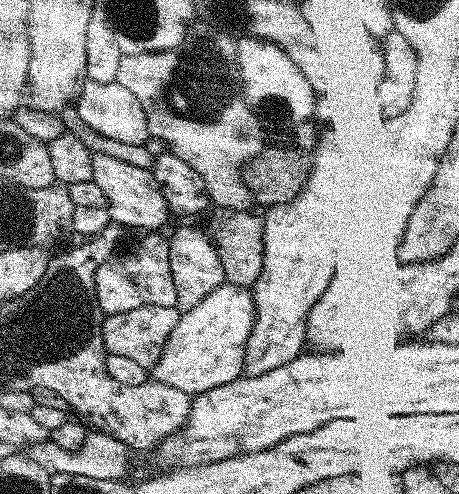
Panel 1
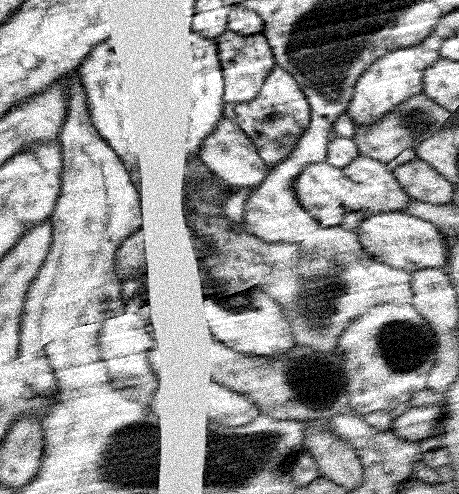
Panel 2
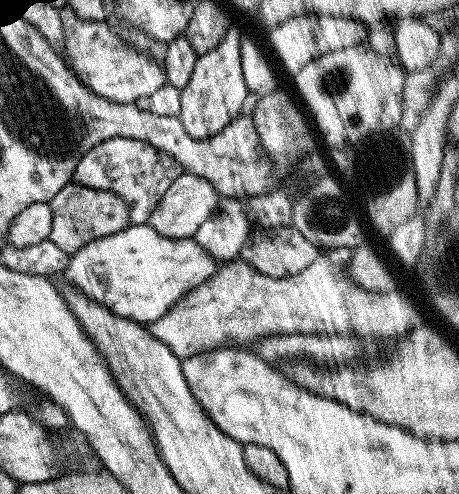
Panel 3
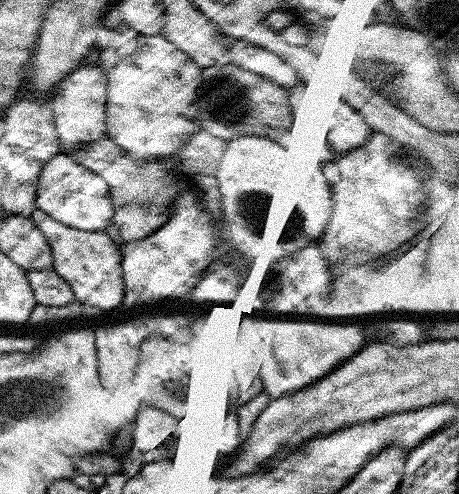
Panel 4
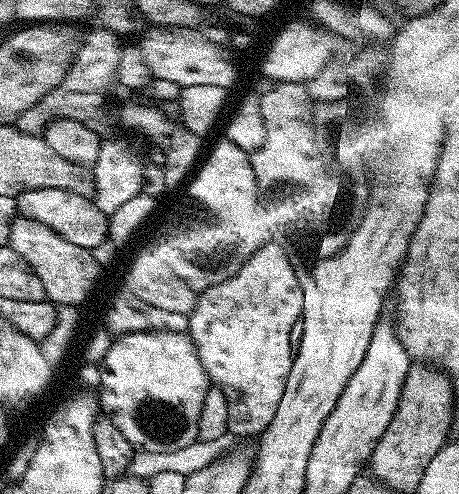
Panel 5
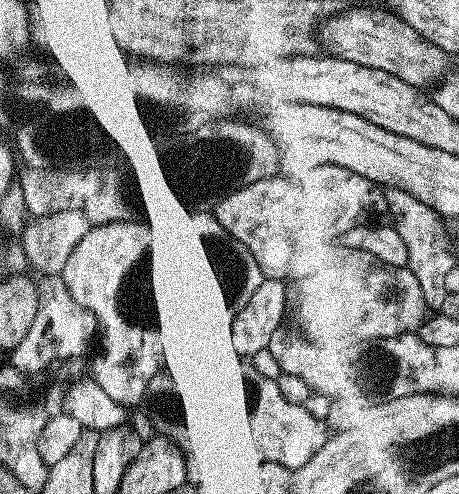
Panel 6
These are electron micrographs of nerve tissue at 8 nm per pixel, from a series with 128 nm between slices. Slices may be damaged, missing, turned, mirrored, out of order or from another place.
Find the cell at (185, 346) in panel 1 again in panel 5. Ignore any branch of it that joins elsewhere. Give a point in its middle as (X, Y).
(245, 328)

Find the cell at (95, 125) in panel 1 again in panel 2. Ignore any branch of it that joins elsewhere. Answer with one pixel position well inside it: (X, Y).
(394, 239)

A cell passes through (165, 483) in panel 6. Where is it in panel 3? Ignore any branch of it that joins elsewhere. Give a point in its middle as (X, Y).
(215, 95)

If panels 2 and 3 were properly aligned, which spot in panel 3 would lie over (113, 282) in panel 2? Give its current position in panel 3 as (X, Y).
(313, 265)

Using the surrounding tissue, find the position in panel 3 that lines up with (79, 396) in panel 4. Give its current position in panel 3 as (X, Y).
(45, 145)

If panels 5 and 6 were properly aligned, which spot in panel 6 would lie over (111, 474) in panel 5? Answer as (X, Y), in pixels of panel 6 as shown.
(453, 340)

